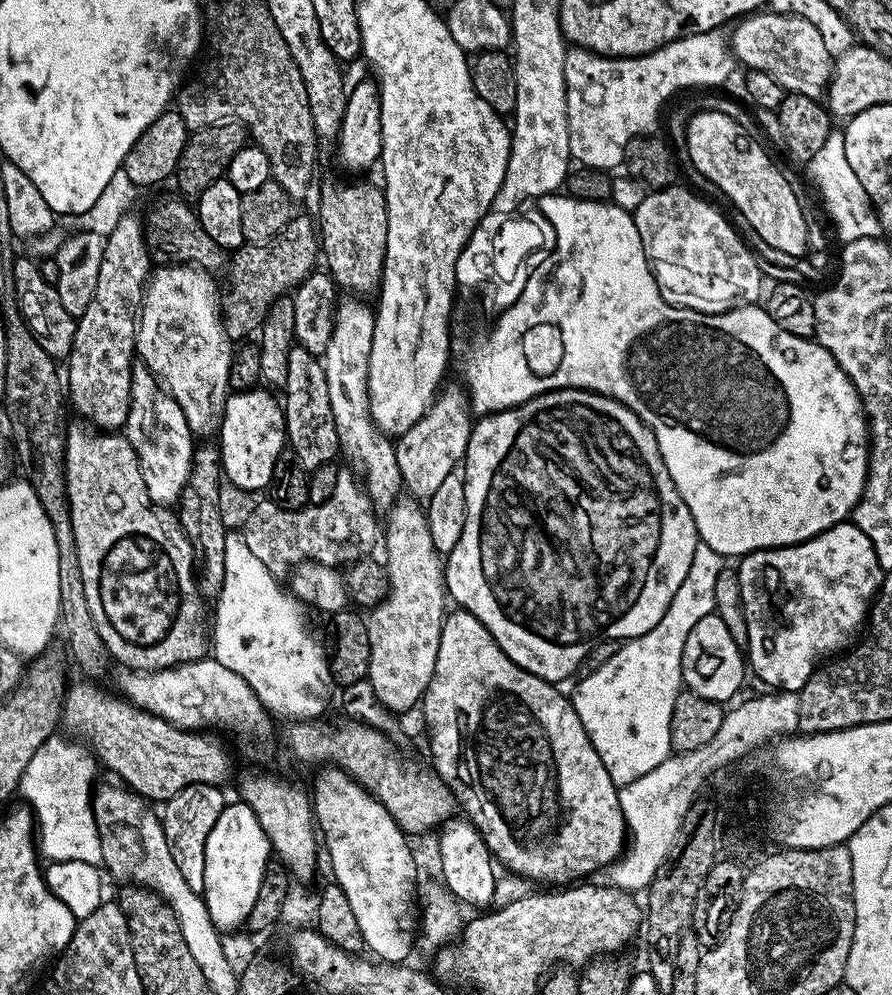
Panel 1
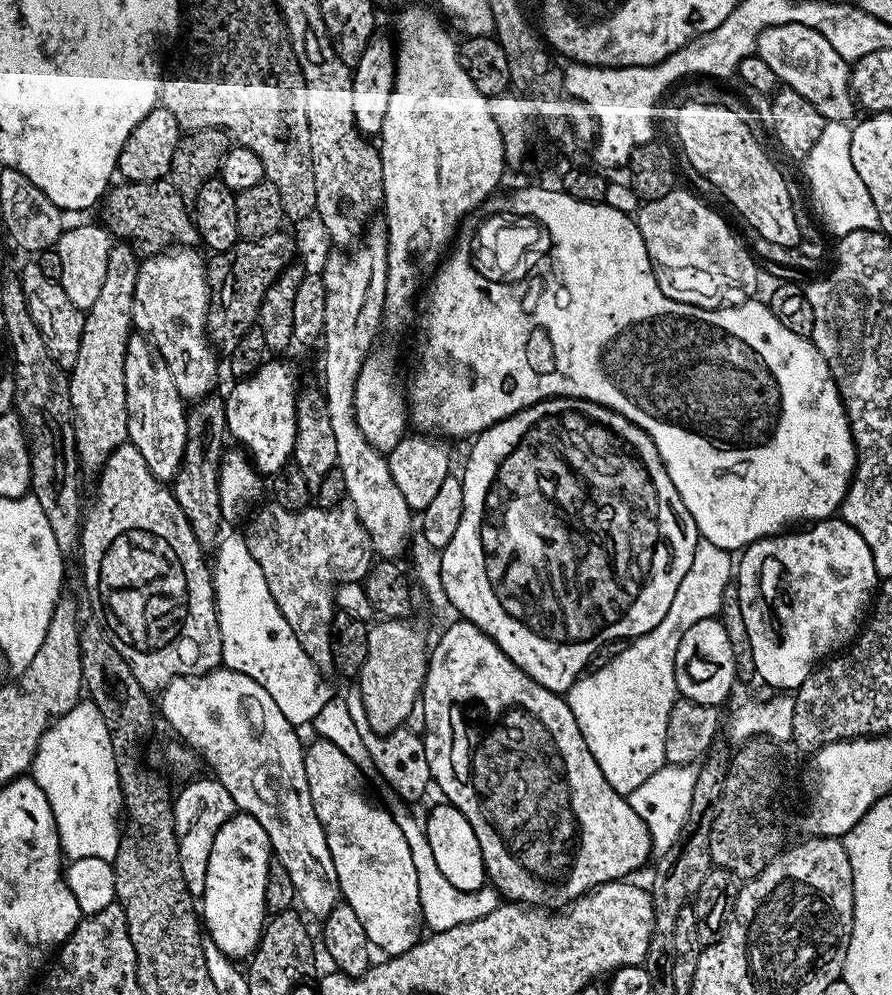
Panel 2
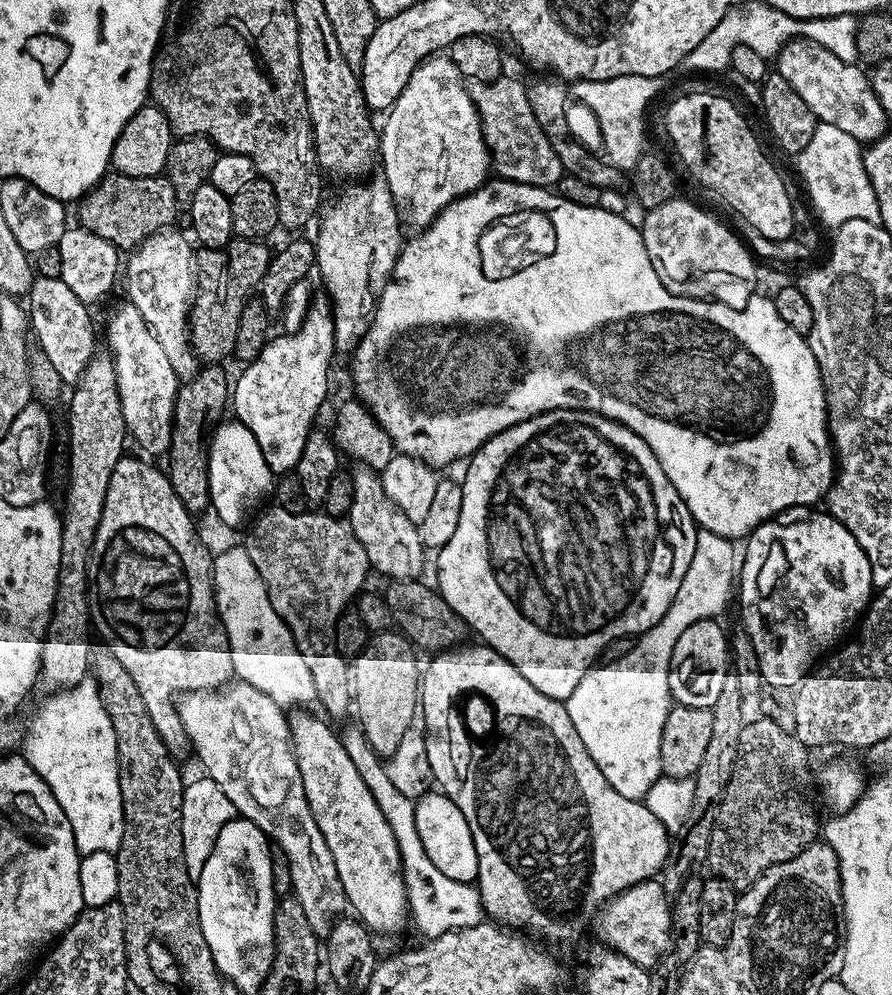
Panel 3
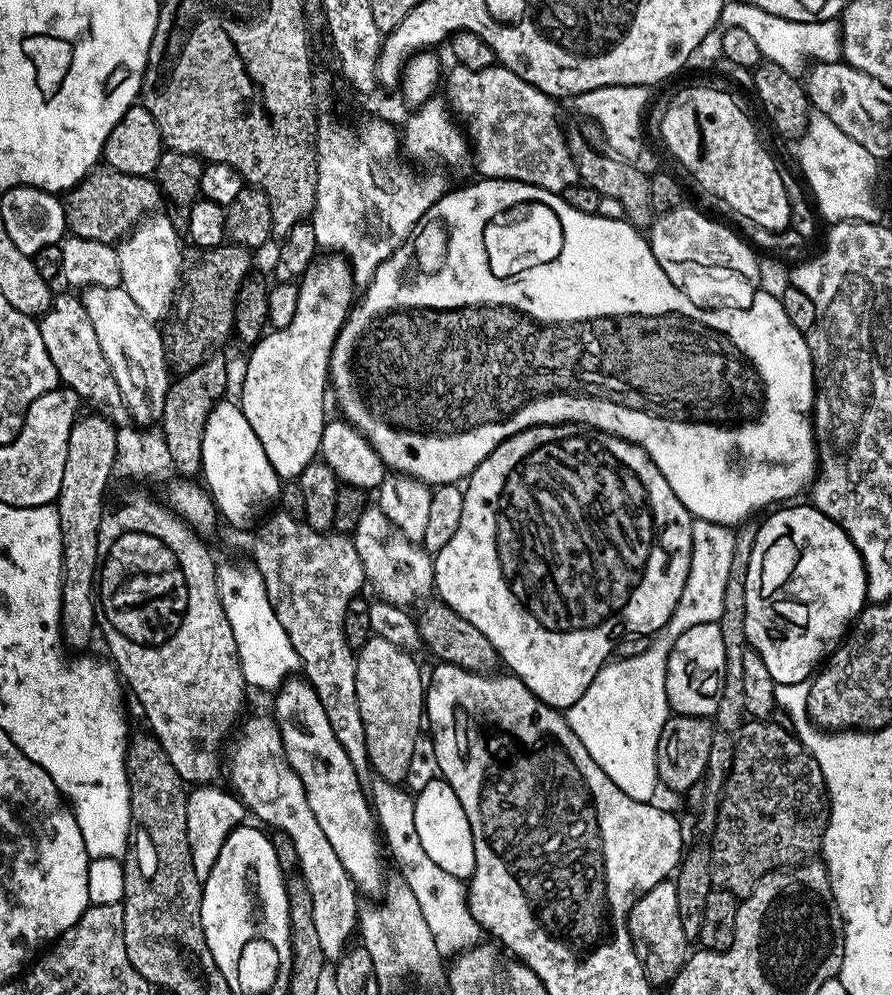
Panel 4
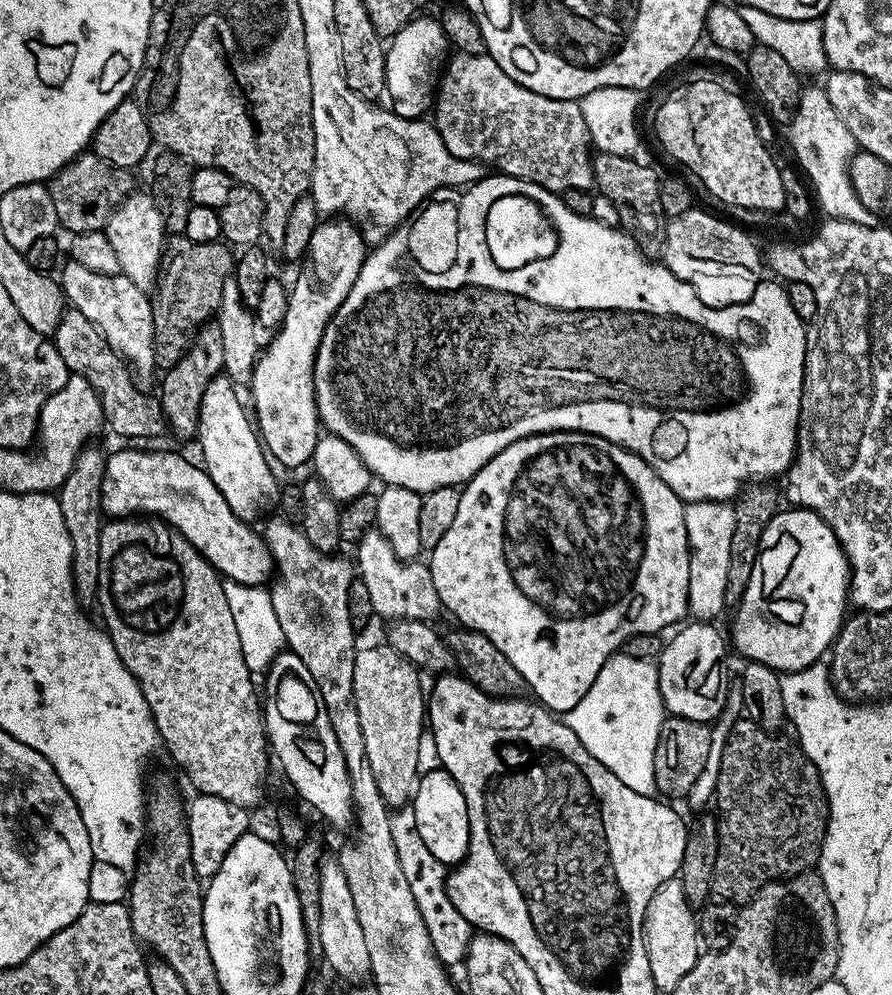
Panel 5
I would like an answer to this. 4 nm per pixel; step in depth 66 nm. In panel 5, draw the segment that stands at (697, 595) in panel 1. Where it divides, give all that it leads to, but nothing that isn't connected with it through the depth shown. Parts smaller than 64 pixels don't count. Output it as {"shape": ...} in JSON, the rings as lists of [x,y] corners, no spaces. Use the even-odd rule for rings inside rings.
{"shape":[[[698,500],[684,505],[688,535],[688,590],[695,594],[713,594],[722,599],[726,589],[726,574],[730,567],[730,540],[734,533],[735,510],[728,502]],[[609,658],[602,670],[598,670],[598,678],[594,678],[594,686],[586,690],[582,702],[578,702],[574,710],[563,713],[562,719],[578,734],[578,742],[582,742],[610,774],[622,778],[630,790],[643,796],[656,792],[654,750],[666,709],[660,693],[660,673],[653,661]]]}

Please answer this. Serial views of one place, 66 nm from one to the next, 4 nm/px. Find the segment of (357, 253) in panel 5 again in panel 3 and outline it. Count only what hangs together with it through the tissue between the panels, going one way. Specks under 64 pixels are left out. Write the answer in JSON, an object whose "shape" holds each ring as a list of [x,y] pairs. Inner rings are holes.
{"shape":[[[313,299],[297,332],[273,335],[262,354],[243,365],[240,377],[230,388],[230,408],[235,419],[254,434],[262,446],[262,458],[273,474],[288,474],[302,458],[306,438],[328,396],[328,371],[337,355],[332,306],[327,299]]]}

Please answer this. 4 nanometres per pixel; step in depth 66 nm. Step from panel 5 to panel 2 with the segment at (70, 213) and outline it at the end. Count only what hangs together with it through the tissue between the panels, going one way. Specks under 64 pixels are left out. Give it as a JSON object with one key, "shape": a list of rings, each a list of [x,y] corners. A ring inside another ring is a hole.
{"shape":[[[171,179],[155,180],[153,184],[120,182],[115,188],[116,185],[103,201],[103,219],[113,237],[131,243],[137,257],[156,256],[160,252],[167,252],[173,246],[192,246],[197,243],[193,213],[189,205],[182,202],[182,194],[174,190]]]}

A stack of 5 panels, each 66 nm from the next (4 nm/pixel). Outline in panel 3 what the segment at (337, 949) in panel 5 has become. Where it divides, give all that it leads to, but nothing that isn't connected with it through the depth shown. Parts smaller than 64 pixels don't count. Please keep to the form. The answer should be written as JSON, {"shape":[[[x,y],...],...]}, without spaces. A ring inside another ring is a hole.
{"shape":[[[243,682],[229,683],[219,690],[187,693],[179,701],[178,707],[194,756],[196,752],[201,766],[208,771],[205,772],[207,779],[215,782],[222,794],[230,798],[243,819],[254,822],[265,836],[280,843],[277,844],[279,851],[290,858],[292,892],[298,902],[302,902],[302,910],[316,935],[327,937],[333,924],[345,915],[349,902],[338,878],[338,866],[334,866],[330,846],[326,846],[326,838],[322,838],[322,830],[318,830],[318,822],[314,822],[314,814],[308,805],[306,790],[302,786],[302,774],[298,770],[298,762],[292,749],[292,735],[288,729],[285,709],[274,702],[274,698],[262,694],[262,690],[254,690],[254,686]]]}

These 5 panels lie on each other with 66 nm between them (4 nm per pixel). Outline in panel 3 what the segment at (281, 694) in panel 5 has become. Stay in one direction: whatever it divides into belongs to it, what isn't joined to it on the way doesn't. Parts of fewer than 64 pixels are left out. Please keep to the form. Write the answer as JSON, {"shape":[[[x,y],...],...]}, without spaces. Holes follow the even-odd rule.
{"shape":[[[292,710],[287,713],[288,729],[292,735],[292,749],[298,762],[298,770],[302,774],[302,786],[306,790],[306,798],[310,810],[314,814],[314,822],[318,822],[318,830],[322,830],[322,838],[326,838],[326,846],[330,846],[330,854],[334,858],[334,866],[338,866],[338,878],[344,887],[351,911],[373,933],[396,932],[410,920],[408,909],[408,890],[404,885],[404,866],[400,861],[398,842],[394,838],[394,830],[390,830],[390,822],[378,810],[378,802],[374,802],[374,794],[362,782],[362,774],[358,774],[354,762],[350,762],[350,754],[346,754],[344,741],[339,735],[332,733],[327,719],[319,720],[312,710]]]}

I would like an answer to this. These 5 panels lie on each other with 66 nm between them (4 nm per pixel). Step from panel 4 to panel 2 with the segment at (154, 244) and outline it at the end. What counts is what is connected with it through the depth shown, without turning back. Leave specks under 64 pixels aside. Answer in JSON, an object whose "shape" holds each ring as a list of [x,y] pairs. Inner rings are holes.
{"shape":[[[173,246],[167,252],[141,259],[132,311],[135,331],[150,341],[166,370],[170,370],[178,394],[186,402],[202,400],[215,389],[212,387],[216,384],[218,359],[208,339],[210,293],[206,260],[196,250],[192,246]]]}

